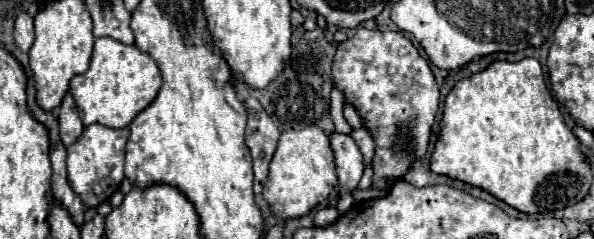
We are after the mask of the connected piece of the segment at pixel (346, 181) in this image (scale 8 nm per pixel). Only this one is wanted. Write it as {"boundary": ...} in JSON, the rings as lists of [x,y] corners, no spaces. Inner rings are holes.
{"boundary":[[[331,134],[331,148],[335,152],[335,166],[337,166],[337,178],[341,186],[341,198],[337,204],[337,210],[345,214],[353,206],[351,190],[357,188],[361,176],[363,176],[363,154],[355,140],[349,134]]]}

